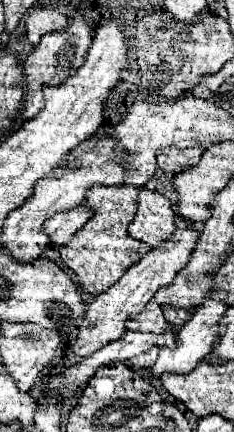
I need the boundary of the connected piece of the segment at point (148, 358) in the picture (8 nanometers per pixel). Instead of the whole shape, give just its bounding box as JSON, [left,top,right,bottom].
[127,348,159,368]

